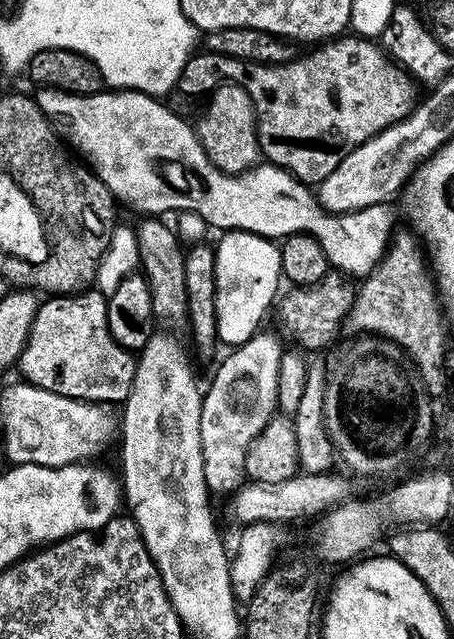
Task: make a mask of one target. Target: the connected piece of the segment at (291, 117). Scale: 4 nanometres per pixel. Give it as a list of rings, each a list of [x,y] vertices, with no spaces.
[[[347,34],[316,48],[319,48],[316,52],[300,55],[287,64],[244,63],[220,53],[199,50],[188,56],[177,88],[187,96],[206,97],[224,82],[241,85],[255,107],[255,133],[259,135],[260,153],[300,182],[318,186],[322,180],[329,178],[329,174],[333,174],[333,170],[337,170],[349,153],[357,150],[357,146],[415,111],[417,84],[378,43],[362,36]]]

